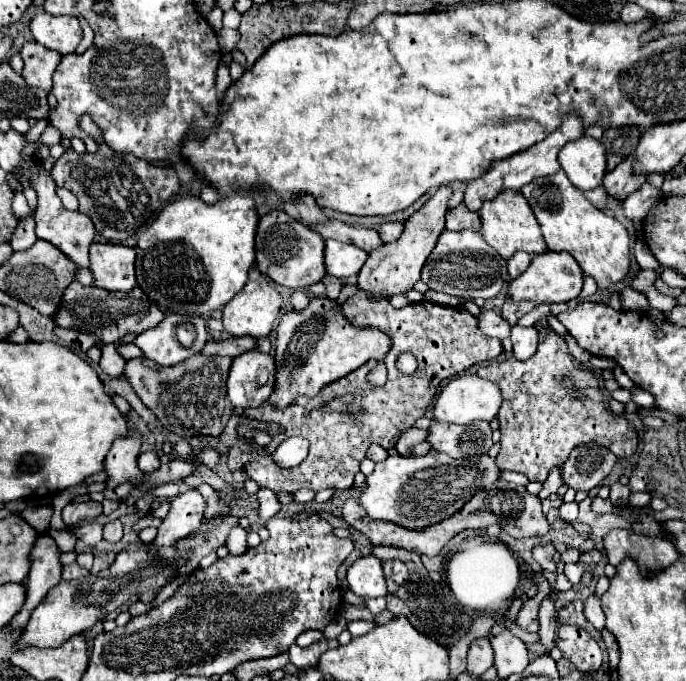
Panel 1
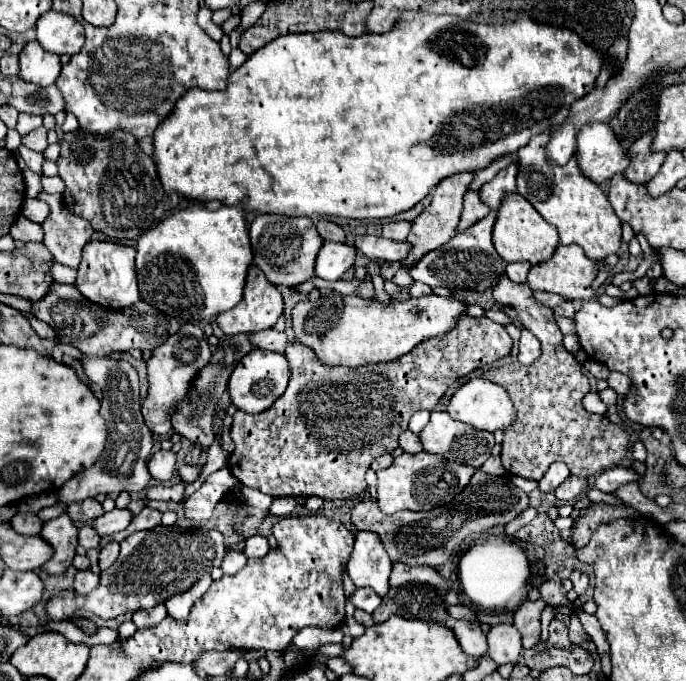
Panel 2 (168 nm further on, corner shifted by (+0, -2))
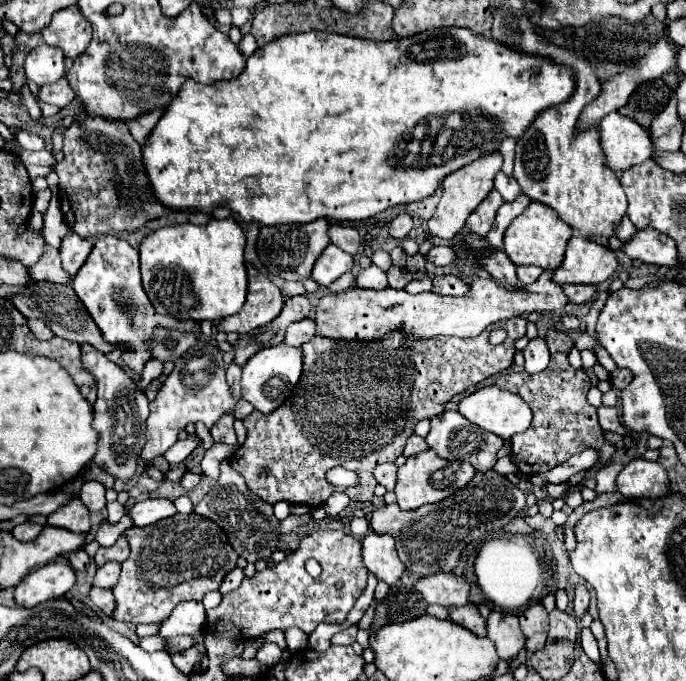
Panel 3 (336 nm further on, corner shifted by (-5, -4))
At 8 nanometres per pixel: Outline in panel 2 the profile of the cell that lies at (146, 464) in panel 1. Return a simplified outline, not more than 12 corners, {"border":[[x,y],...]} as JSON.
{"border":[[157,451],[149,471],[157,481],[175,473],[175,453]]}

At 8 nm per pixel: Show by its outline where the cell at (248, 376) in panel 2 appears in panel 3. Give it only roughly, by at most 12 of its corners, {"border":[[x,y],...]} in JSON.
{"border":[[280,343],[242,367],[242,399],[272,413],[302,375],[302,351]]}

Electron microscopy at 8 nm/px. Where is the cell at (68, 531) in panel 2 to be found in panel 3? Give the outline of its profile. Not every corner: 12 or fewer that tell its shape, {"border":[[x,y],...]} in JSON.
{"border":[[72,499],[48,517],[54,527],[88,533],[88,509]]}

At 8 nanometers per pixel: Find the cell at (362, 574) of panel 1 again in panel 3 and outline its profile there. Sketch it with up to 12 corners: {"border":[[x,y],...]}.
{"border":[[368,533],[362,559],[388,585],[404,573],[392,535]]}

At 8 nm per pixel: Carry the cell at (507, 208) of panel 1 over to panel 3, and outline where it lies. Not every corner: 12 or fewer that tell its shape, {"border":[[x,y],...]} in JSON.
{"border":[[532,201],[504,235],[514,265],[560,267],[574,235]]}

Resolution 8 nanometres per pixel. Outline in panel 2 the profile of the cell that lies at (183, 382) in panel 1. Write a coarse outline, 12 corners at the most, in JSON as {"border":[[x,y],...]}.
{"border":[[217,345],[191,381],[191,401],[171,417],[175,433],[209,449],[229,375],[253,345]]}

